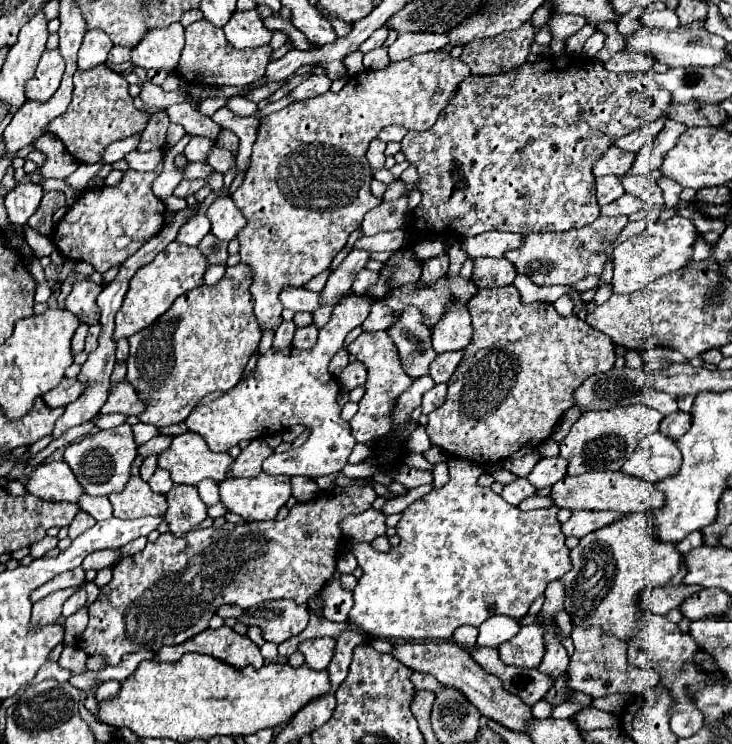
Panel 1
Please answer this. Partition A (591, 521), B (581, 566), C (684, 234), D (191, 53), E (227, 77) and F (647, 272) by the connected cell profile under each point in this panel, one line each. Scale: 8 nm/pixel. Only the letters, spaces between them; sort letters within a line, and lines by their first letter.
A
B
C F
D E

